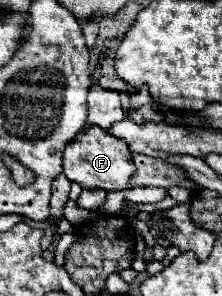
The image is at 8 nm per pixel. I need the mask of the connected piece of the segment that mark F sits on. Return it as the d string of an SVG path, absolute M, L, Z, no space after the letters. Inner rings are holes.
M89 126L81 130L65 146L63 154L63 174L71 182L79 182L83 188L103 188L103 190L123 190L129 188L129 176L135 172L133 156L121 138L115 138L99 126Z

